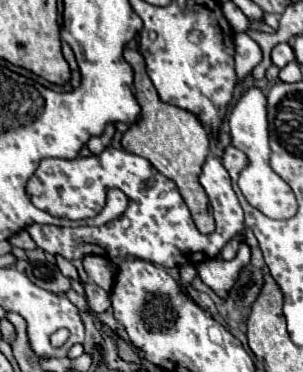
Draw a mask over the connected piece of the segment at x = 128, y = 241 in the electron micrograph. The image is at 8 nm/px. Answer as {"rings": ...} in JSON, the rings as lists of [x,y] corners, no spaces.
{"rings":[[[112,146],[98,156],[90,154],[74,160],[44,158],[30,176],[26,192],[36,208],[50,212],[56,218],[94,218],[98,212],[102,212],[106,192],[110,188],[120,188],[130,198],[130,204],[122,218],[118,218],[114,224],[104,224],[102,256],[110,260],[134,256],[164,268],[174,268],[212,260],[230,238],[244,230],[244,212],[232,190],[232,180],[222,160],[208,158],[204,166],[212,166],[212,212],[216,218],[216,230],[208,236],[202,236],[192,224],[188,208],[172,180],[158,174],[146,158],[116,150]]]}

